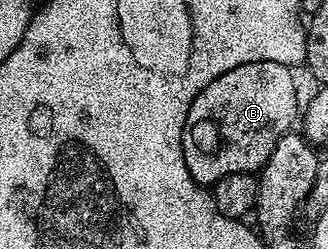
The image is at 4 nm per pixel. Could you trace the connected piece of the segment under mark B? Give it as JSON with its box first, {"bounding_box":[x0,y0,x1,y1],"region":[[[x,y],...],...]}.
{"bounding_box":[181,61,299,185],"region":[[[255,61],[247,65],[239,65],[235,69],[231,69],[231,73],[223,73],[219,77],[215,77],[215,81],[211,81],[211,85],[207,85],[207,89],[203,89],[199,93],[199,97],[191,100],[189,111],[183,117],[181,124],[181,157],[187,161],[187,169],[191,173],[191,177],[196,183],[202,185],[212,185],[218,183],[223,177],[227,177],[231,173],[250,173],[260,172],[265,162],[271,157],[271,149],[275,149],[275,145],[285,135],[290,134],[293,118],[298,118],[299,103],[297,107],[297,87],[293,84],[294,72],[287,65],[283,65],[279,61]]]}

